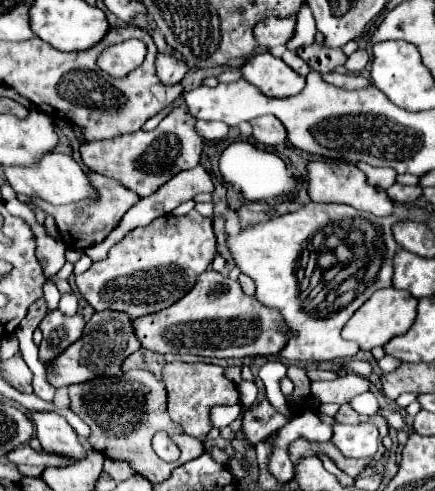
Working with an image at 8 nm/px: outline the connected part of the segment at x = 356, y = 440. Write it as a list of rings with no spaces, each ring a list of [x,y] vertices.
[[[318,414],[326,424],[332,424],[334,436],[332,442],[344,452],[344,456],[352,458],[370,458],[378,450],[378,432],[372,428],[372,424],[356,424],[356,426],[344,426],[336,424],[332,416]]]

